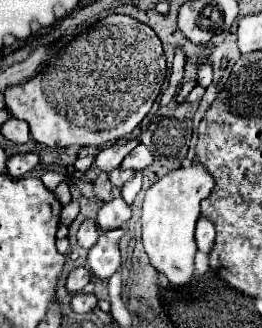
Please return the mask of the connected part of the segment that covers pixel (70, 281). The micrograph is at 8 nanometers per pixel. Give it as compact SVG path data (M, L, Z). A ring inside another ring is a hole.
M76 267L66 279L66 289L70 293L78 293L88 281L90 281L90 271L84 269L84 267Z

